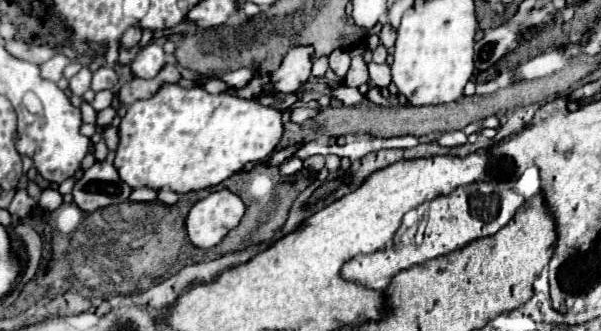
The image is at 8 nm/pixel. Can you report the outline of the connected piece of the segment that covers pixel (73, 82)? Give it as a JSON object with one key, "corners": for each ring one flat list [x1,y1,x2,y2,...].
{"corners":[[82,67,82,69,70,79,70,91,80,97,84,91,90,89,90,79,92,79,92,71,90,71,88,67]]}

